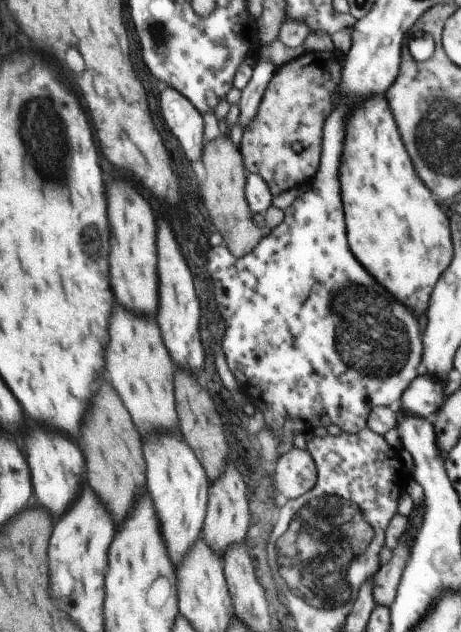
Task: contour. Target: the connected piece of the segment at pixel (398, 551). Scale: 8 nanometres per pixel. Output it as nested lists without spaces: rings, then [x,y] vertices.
[[[407,529],[401,535],[401,541],[397,543],[397,547],[391,551],[391,559],[387,561],[387,565],[381,565],[379,571],[373,575],[373,601],[377,603],[377,607],[391,607],[393,601],[397,599],[397,589],[401,583],[401,575],[405,571],[405,565],[409,561],[411,553],[409,553],[409,537],[407,537]]]

